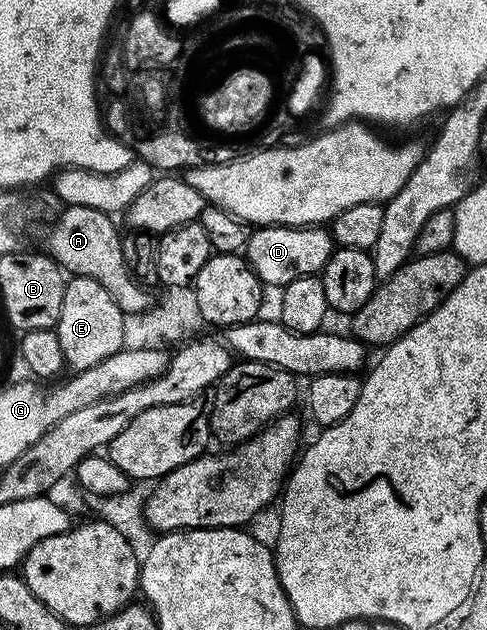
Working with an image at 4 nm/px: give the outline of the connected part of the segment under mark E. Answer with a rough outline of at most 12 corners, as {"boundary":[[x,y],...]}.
{"boundary":[[70,277],[55,327],[66,367],[118,354],[125,315],[101,283]]}

